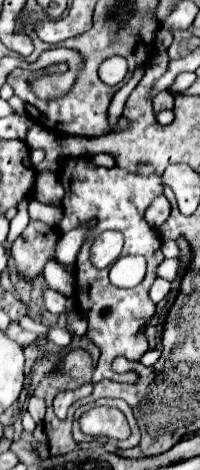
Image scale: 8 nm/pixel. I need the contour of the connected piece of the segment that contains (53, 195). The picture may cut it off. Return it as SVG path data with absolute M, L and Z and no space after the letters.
M42 172L40 180L36 182L36 196L32 196L32 198L42 202L42 204L60 206L60 200L64 198L64 192L66 190L60 184L58 174L54 174L54 172Z

